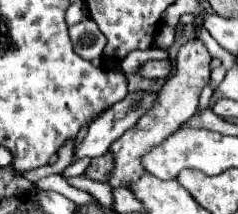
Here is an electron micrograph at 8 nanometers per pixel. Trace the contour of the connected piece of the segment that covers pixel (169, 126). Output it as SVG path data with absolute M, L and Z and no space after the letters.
M197 33L193 39L189 39L187 43L181 45L179 55L177 55L175 73L171 77L167 77L165 85L159 91L159 97L155 99L153 109L147 111L139 119L139 125L135 125L135 129L129 129L109 149L115 155L115 169L109 177L109 185L113 189L115 187L127 187L131 181L139 181L139 177L143 177L143 173L147 173L147 169L143 169L143 163L141 163L143 153L147 149L153 149L155 145L159 145L159 141L165 141L181 123L185 123L197 111L201 89L207 85L209 75L211 75L209 61L211 61L211 55L209 55L205 43L201 41L201 37Z

